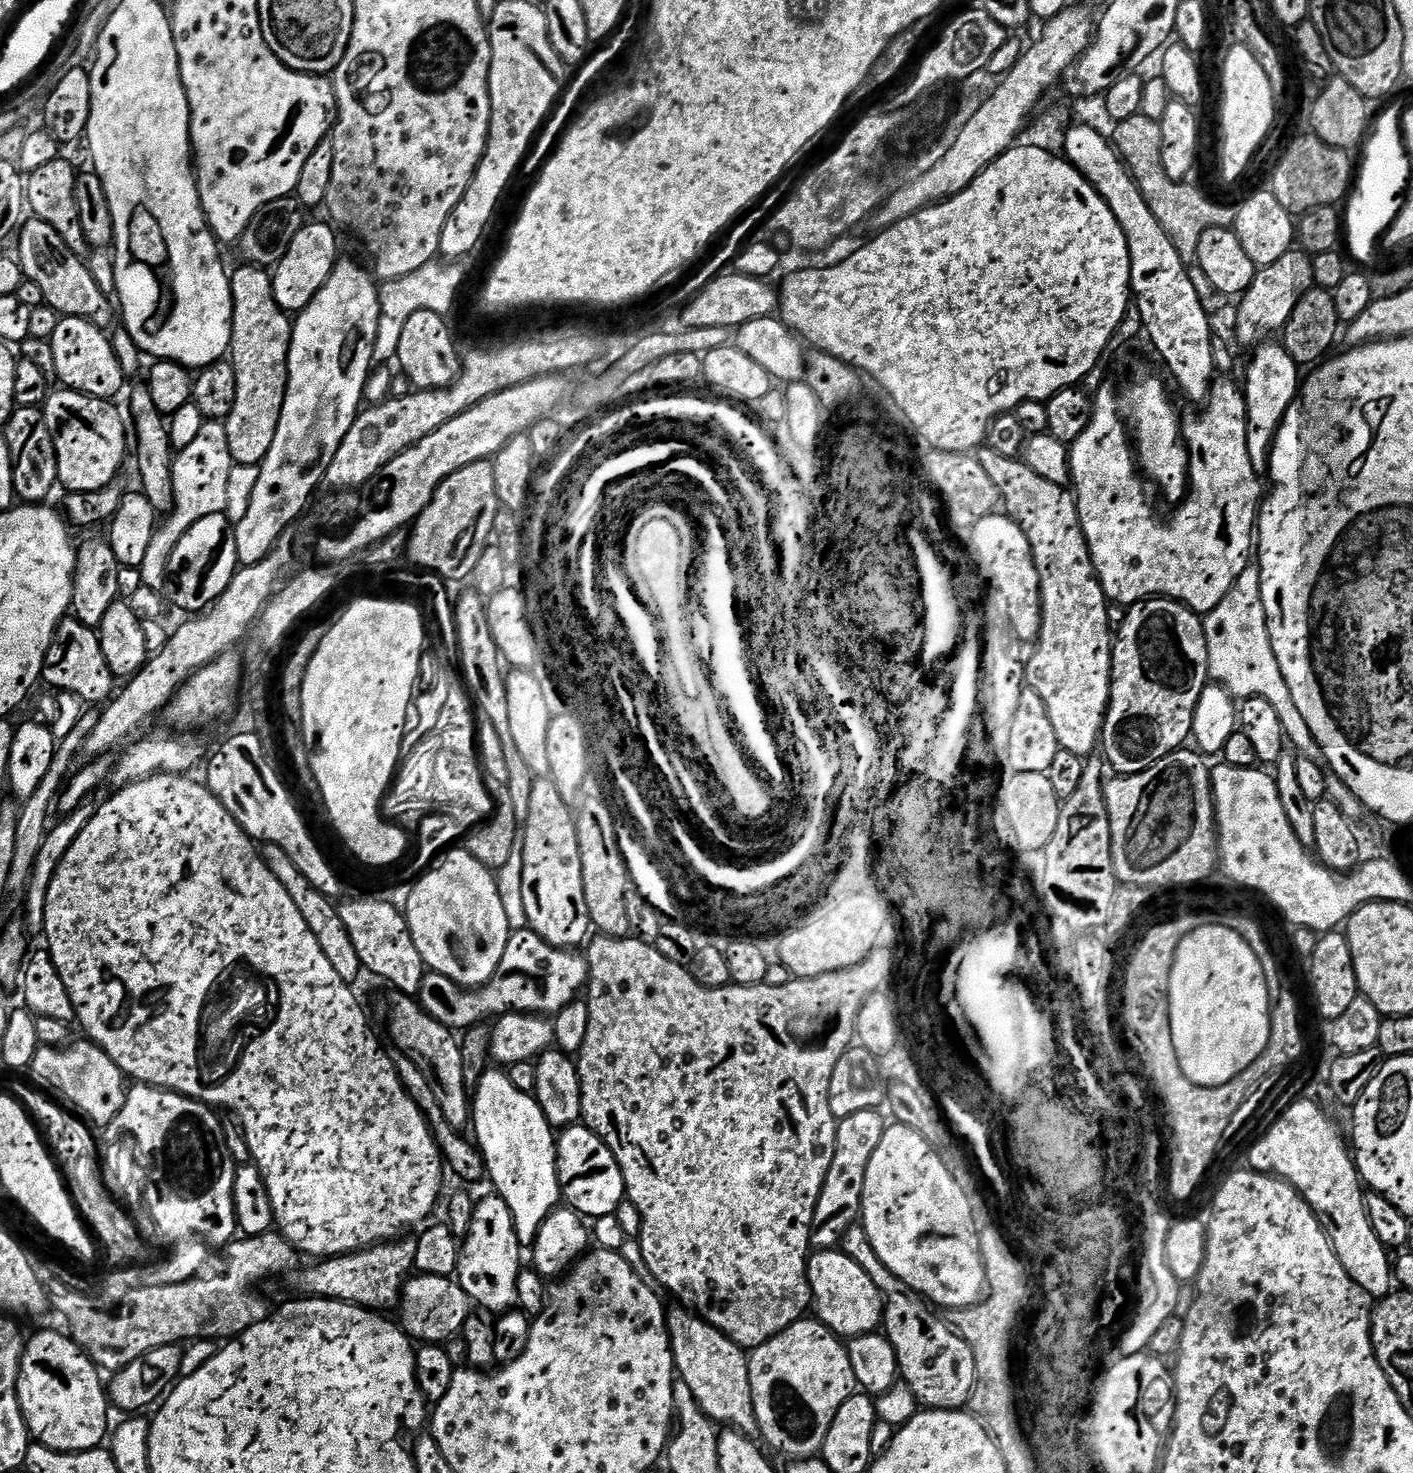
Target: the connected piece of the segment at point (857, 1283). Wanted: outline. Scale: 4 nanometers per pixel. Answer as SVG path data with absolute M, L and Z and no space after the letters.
M843 1250L813 1251L808 1258L808 1281L815 1315L820 1323L825 1324L837 1336L841 1338L865 1336L867 1332L877 1331L881 1327L884 1319L884 1300L880 1297L878 1286L874 1286L870 1274L866 1274L866 1270L862 1270L862 1266L858 1266L858 1262L854 1262L854 1258L850 1258Z

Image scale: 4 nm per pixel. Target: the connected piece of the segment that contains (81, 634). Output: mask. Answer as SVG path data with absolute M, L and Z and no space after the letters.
M74 618L61 620L44 659L42 680L45 685L49 684L49 689L57 693L69 692L70 695L85 700L88 706L96 706L92 704L100 706L111 701L114 696L114 687L112 688L114 677L110 666L106 666L106 654L102 654L97 629L82 626L82 622Z

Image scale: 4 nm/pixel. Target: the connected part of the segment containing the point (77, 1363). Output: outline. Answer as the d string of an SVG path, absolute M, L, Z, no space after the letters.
M60 1332L27 1337L16 1383L18 1402L35 1443L55 1452L85 1452L101 1447L109 1435L110 1401L105 1381L100 1381L101 1369L71 1336Z

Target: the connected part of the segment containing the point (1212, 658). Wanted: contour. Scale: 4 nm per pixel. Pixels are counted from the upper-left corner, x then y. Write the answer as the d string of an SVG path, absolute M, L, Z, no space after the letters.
M1249 566L1242 570L1242 574L1238 574L1234 581L1234 586L1230 586L1226 598L1222 598L1222 602L1218 602L1214 610L1206 613L1203 621L1209 677L1237 701L1253 700L1257 696L1270 702L1270 706L1278 710L1285 737L1295 751L1301 757L1321 765L1324 761L1321 747L1306 726L1306 718L1298 714L1294 698L1290 698L1290 686L1286 686L1286 678L1282 678L1282 670L1270 642L1266 606L1262 606L1262 578L1259 567Z

